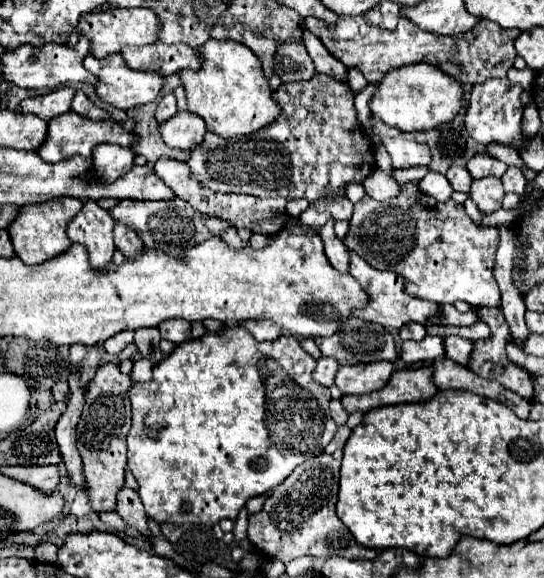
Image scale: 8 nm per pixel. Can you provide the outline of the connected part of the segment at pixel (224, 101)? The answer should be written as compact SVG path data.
M205 42L201 56L205 58L199 70L185 70L181 82L187 92L189 112L199 114L207 130L221 136L247 136L259 128L265 128L281 114L281 106L273 100L273 90L269 80L261 70L259 58L239 42Z

